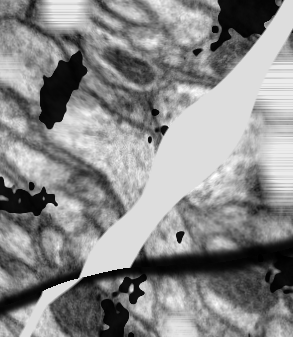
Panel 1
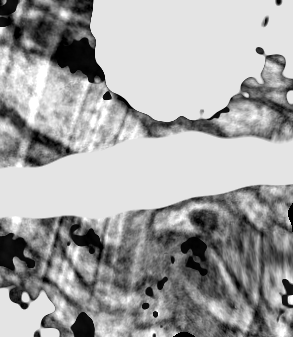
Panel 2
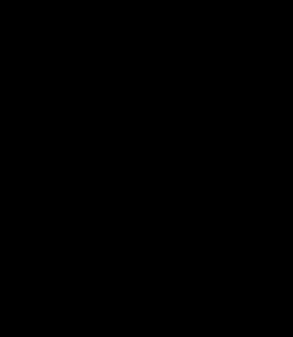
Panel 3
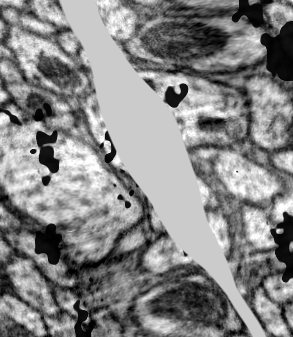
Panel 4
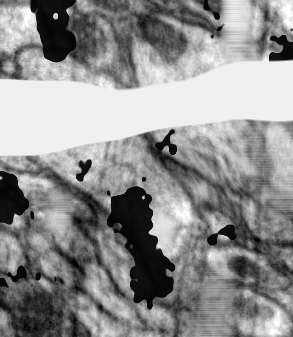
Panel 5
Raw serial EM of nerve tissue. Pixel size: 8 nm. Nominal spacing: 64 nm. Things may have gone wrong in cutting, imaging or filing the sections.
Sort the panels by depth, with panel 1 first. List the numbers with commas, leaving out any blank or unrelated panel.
1, 4, 2, 5

